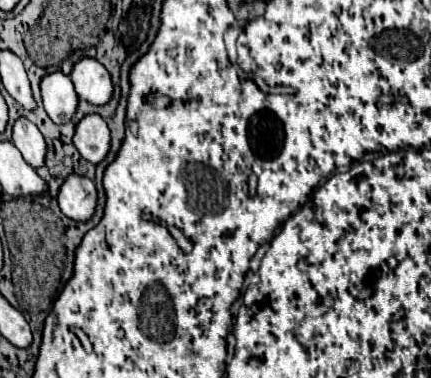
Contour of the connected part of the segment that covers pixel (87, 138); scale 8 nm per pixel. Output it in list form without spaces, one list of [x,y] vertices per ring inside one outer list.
[[[87,115],[81,119],[73,137],[73,145],[89,163],[101,163],[111,149],[111,135],[103,117]]]

